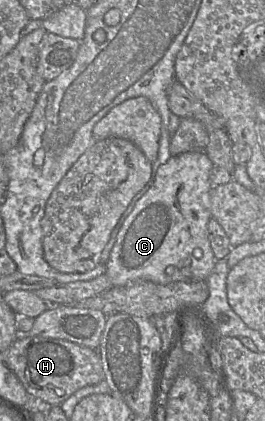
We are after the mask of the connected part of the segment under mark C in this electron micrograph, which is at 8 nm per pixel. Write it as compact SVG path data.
M186 152L171 156L165 164L160 165L153 185L137 201L119 230L106 263L106 275L111 281L111 287L126 286L137 281L166 285L177 281L207 280L217 261L208 235L208 223L212 217L210 174L213 167L206 152Z

